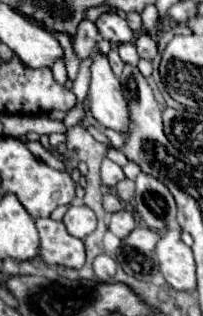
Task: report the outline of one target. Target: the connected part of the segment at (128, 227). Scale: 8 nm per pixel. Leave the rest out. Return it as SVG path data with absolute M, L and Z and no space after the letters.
M118 211L118 213L112 213L112 221L110 221L110 231L114 235L118 235L120 239L128 237L130 231L136 227L136 221L132 217L132 213L128 211Z

